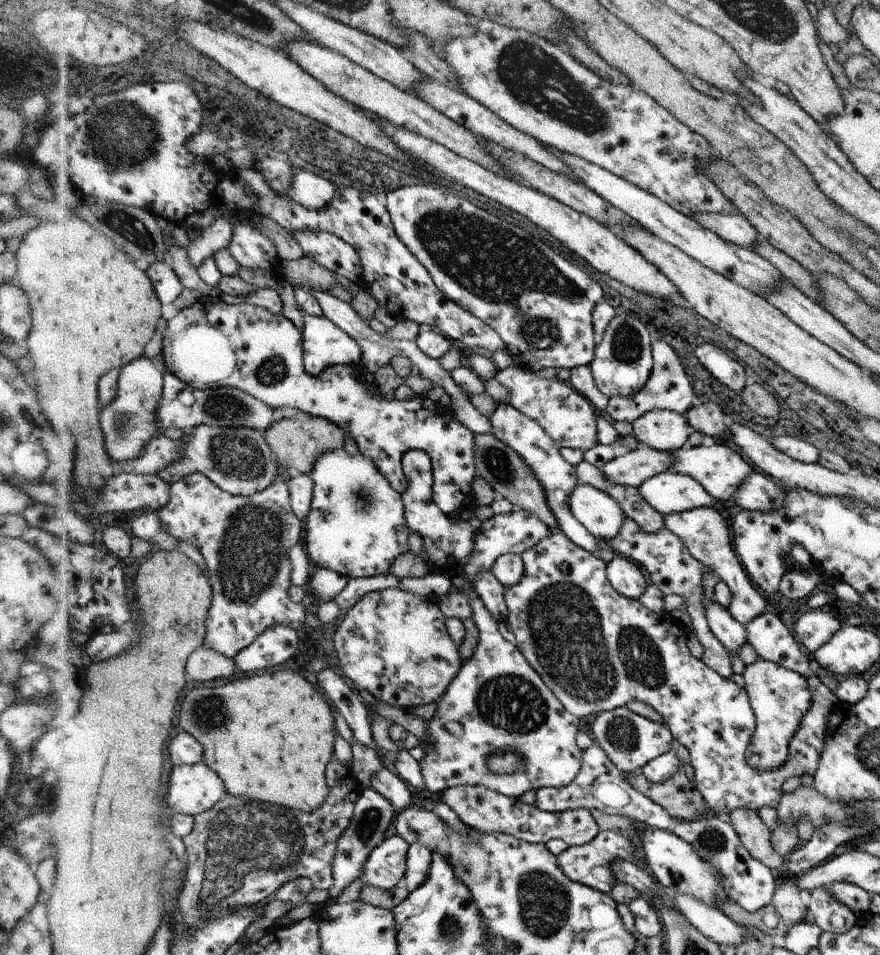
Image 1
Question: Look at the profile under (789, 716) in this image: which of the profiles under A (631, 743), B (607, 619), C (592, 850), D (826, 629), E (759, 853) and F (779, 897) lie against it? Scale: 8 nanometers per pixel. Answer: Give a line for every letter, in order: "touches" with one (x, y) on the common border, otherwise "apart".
A: apart
B: touches (788, 742)
C: apart
D: apart
E: apart
F: apart

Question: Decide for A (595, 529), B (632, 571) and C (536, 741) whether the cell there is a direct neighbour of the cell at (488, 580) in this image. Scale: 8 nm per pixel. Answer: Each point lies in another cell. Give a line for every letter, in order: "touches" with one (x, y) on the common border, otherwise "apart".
A: apart
B: apart
C: touches (483, 603)

